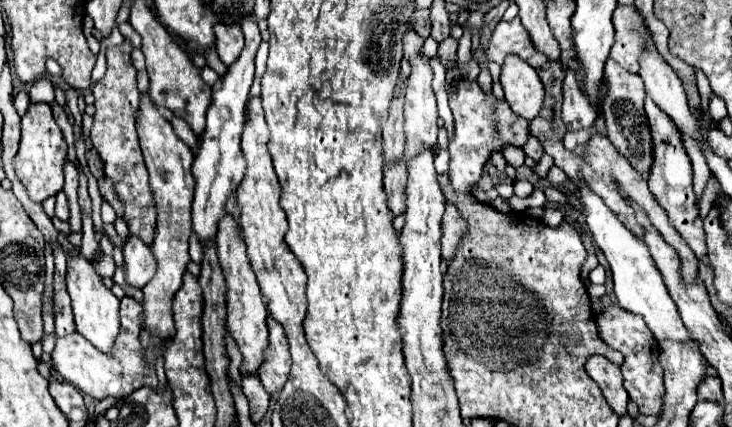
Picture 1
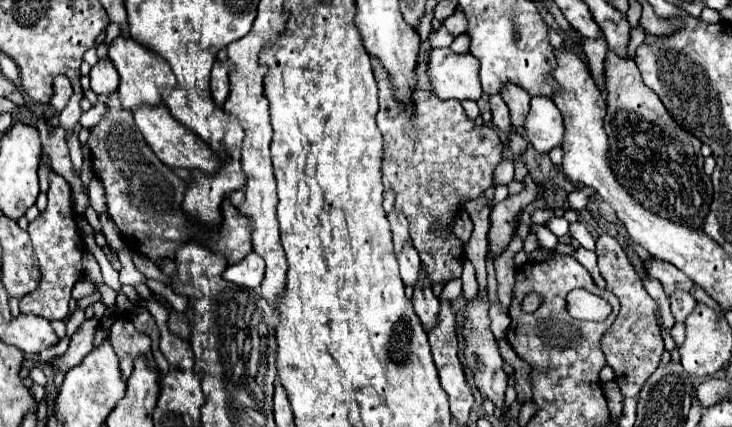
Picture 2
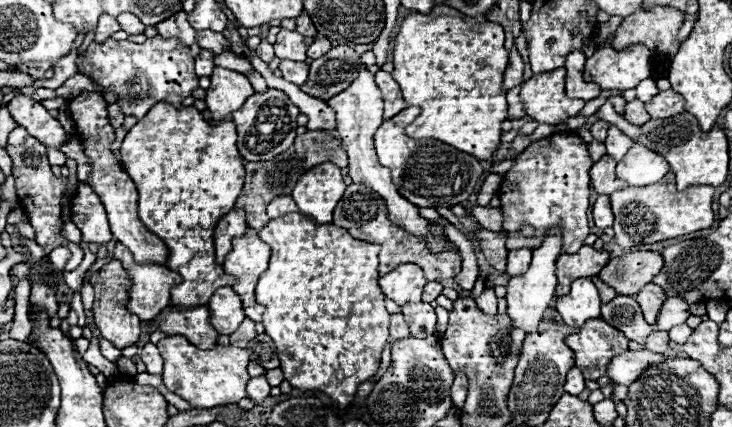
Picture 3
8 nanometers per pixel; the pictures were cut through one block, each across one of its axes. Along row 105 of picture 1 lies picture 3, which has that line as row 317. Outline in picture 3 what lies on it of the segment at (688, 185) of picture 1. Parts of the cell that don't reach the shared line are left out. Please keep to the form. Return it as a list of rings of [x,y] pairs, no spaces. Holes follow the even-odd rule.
[[[646,284],[638,294],[636,294],[636,300],[644,312],[644,318],[648,324],[652,324],[664,304],[668,296],[662,294],[662,288],[660,286],[654,286],[654,284]]]

